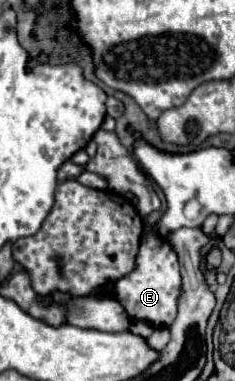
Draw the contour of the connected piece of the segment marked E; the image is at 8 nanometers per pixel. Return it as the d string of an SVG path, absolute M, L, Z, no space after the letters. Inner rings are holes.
M145 223L135 269L127 277L115 281L113 285L115 299L123 305L123 309L133 321L147 321L155 327L169 327L177 315L179 291L181 291L181 275L177 253L171 249L167 239L153 233L153 225Z

